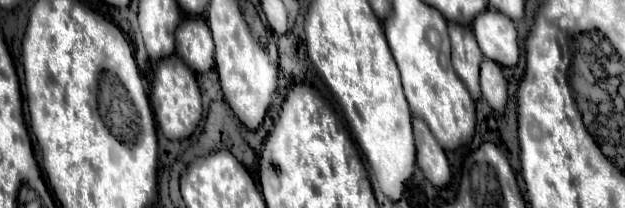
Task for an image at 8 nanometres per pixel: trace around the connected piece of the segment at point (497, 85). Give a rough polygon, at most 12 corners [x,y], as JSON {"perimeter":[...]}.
{"perimeter":[[483,58],[481,92],[493,112],[503,116],[507,82],[499,64]]}

